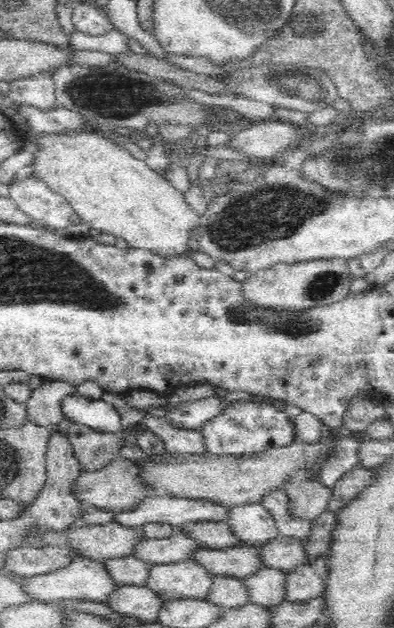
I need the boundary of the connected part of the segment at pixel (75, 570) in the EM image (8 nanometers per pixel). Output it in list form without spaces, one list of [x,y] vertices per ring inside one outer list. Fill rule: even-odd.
[[[80,556],[69,566],[52,573],[36,574],[28,579],[24,585],[24,591],[40,601],[62,601],[62,599],[84,599],[84,601],[108,601],[109,597],[120,587],[111,578],[104,561],[88,559]]]

